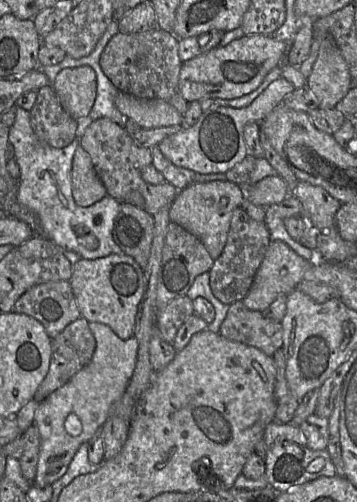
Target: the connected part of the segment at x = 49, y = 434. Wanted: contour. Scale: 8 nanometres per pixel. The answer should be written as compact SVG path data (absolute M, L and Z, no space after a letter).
M89 322L96 340L90 362L62 387L47 396L35 413L34 424L40 434L40 452L33 484L52 485L62 477L81 444L87 443L102 427L115 403L123 396L137 361L138 341L135 336L123 340L107 325Z

